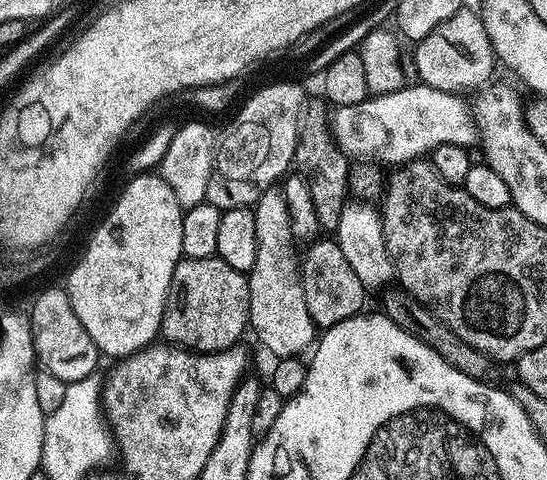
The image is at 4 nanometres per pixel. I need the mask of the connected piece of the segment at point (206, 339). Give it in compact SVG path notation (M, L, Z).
M180 258L173 272L171 291L163 313L161 334L168 343L200 354L215 354L240 341L249 326L249 284L247 274L229 268L225 260L210 258Z

